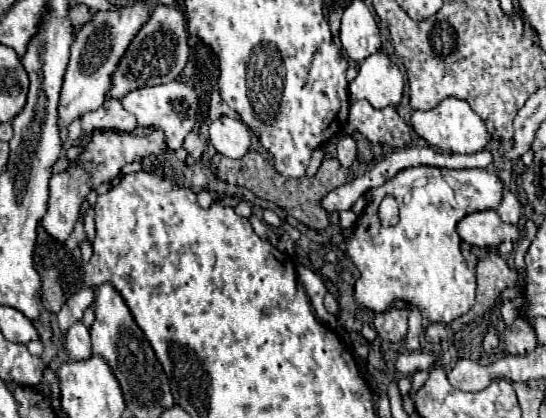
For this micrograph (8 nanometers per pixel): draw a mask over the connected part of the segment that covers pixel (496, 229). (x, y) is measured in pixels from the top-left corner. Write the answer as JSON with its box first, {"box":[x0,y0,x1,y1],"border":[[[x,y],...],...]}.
{"box":[457,210,519,246],"border":[[[481,210],[467,214],[459,220],[457,234],[471,246],[499,246],[503,240],[517,240],[519,230],[513,224],[505,224],[495,210]]]}

